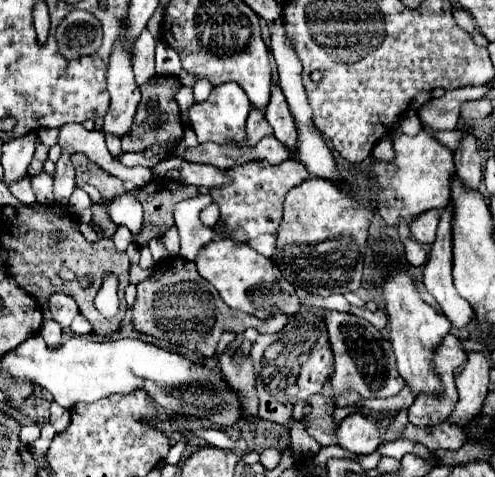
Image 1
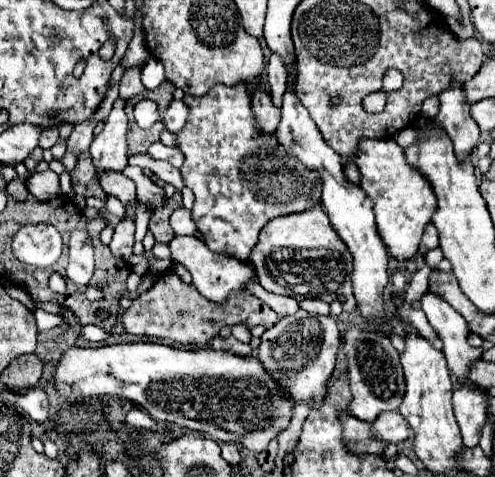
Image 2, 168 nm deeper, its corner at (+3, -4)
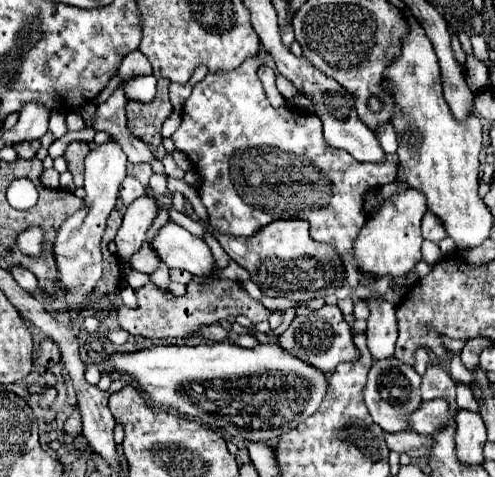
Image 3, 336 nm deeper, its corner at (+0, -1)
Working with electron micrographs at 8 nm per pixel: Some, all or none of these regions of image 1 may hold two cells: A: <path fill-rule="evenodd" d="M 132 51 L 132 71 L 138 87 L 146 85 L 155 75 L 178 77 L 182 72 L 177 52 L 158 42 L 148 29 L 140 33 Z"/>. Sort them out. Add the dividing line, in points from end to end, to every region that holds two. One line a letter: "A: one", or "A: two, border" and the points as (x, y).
A: two, border (158, 42), (154, 48), (155, 74)

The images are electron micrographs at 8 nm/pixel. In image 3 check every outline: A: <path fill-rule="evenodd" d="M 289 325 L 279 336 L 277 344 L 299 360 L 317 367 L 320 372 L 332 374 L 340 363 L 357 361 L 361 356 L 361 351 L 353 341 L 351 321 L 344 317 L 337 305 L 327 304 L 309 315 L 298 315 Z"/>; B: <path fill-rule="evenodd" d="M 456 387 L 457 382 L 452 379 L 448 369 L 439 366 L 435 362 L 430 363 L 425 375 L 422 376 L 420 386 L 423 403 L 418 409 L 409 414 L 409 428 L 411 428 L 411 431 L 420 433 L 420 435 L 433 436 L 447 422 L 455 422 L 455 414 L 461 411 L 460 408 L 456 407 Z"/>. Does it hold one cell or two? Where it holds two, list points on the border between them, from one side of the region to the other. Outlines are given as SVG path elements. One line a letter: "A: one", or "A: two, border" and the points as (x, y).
A: one
B: two, border (423, 401), (443, 397), (455, 407)

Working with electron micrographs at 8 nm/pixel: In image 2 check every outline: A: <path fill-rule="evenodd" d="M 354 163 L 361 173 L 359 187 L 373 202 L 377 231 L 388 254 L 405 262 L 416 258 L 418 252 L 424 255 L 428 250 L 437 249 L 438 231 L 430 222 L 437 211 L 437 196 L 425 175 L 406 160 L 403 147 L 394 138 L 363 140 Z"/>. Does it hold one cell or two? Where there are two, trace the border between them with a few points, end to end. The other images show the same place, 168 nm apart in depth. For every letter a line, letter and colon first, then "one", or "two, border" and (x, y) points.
A: two, border (429, 221), (422, 232), (417, 248), (418, 251)

